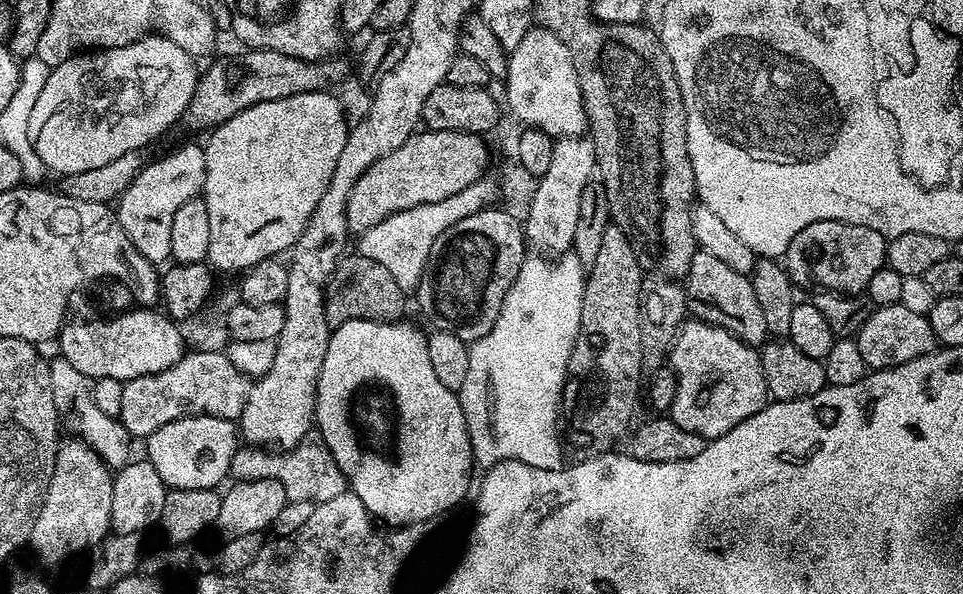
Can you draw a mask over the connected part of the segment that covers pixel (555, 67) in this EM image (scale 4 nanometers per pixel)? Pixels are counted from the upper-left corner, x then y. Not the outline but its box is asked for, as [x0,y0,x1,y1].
[506,26,586,138]

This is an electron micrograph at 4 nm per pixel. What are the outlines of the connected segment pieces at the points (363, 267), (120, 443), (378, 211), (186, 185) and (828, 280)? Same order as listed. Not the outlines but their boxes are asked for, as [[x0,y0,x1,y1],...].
[[324,254,406,325],[47,352,132,470],[346,130,488,234],[118,143,206,266],[782,220,887,294]]

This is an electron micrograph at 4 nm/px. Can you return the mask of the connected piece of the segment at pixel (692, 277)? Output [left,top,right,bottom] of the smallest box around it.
[682,250,769,346]

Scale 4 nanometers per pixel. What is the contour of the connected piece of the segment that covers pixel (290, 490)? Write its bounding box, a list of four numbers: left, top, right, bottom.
[230,438,349,506]

